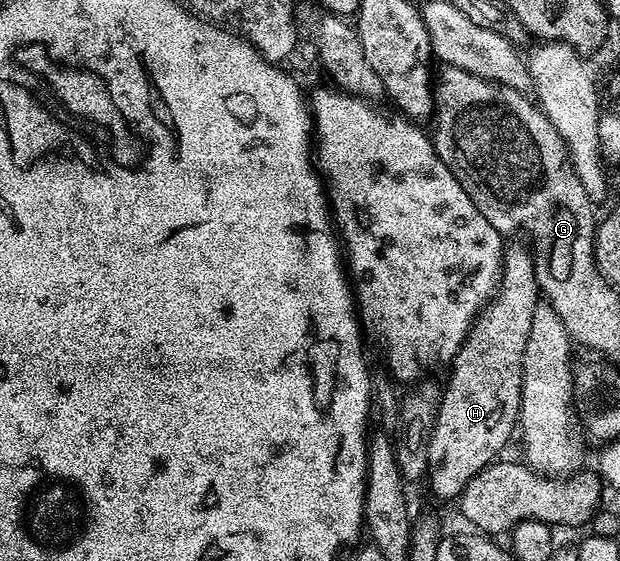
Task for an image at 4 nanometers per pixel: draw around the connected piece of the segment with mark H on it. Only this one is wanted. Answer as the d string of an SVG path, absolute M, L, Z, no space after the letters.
M523 247L505 250L497 291L450 363L450 379L429 433L426 474L431 491L442 499L461 496L464 486L501 454L519 424L524 355L532 315L540 300L533 257Z

